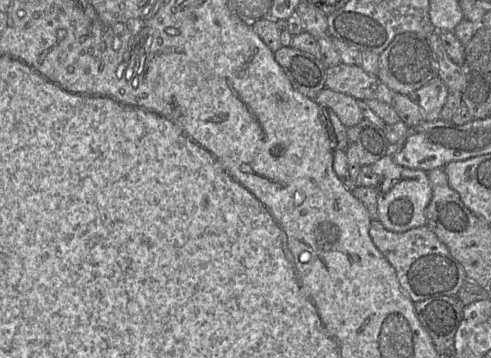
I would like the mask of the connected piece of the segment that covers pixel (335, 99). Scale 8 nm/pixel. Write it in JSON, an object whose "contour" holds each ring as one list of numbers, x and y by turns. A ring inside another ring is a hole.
{"contour":[[324,87,314,100,319,106,330,108,347,128,355,126,363,119,357,100,350,95]]}

